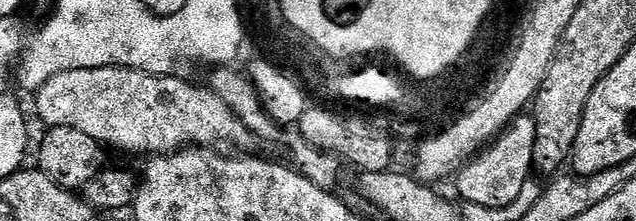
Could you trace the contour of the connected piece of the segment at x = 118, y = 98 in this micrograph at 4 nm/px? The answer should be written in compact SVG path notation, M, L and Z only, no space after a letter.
M114 67L112 69L80 69L58 73L47 78L35 93L35 113L48 128L74 128L96 139L109 149L116 148L130 154L146 154L147 157L165 157L178 150L191 148L226 148L234 146L240 152L248 152L256 144L254 134L235 116L234 110L224 104L208 88L200 89L175 75L152 75L141 70Z

